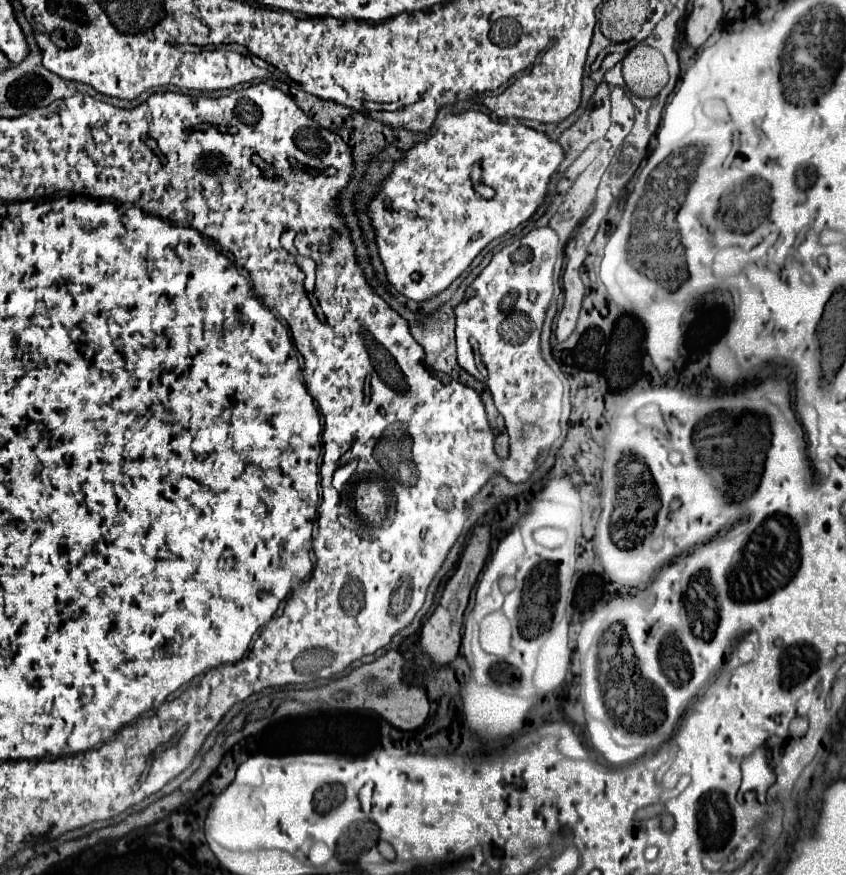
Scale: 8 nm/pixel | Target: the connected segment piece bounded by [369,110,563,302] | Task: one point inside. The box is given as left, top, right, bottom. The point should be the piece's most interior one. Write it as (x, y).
(438, 224)

